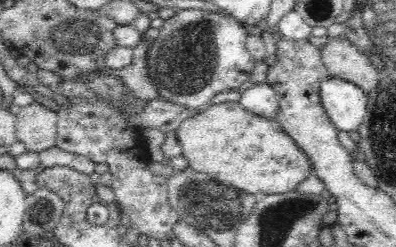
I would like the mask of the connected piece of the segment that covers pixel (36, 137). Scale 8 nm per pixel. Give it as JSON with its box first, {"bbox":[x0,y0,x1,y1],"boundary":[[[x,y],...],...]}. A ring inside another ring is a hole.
{"bbox":[16,103,57,152],"boundary":[[[40,103],[21,107],[16,112],[16,137],[23,150],[40,152],[56,146],[57,112]]]}

